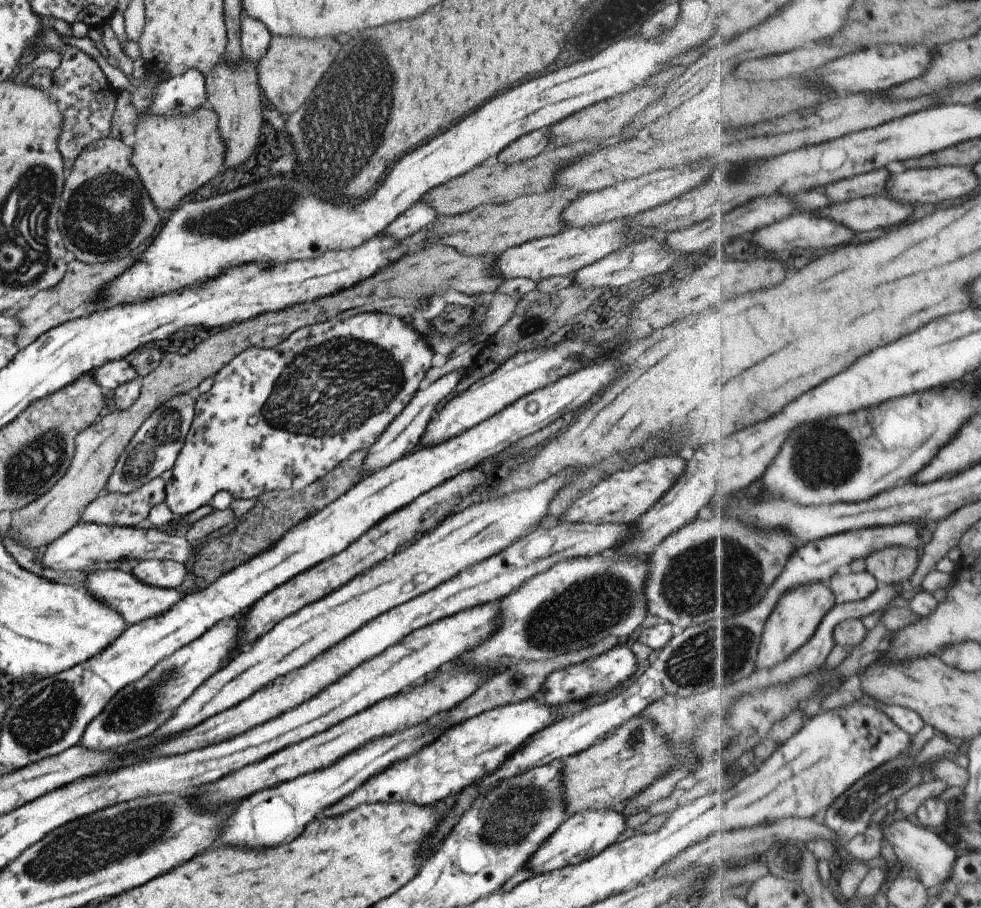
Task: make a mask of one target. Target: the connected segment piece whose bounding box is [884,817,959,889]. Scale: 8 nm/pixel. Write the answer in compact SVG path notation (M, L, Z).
M908 817L887 826L884 830L885 838L894 846L899 864L914 868L928 888L932 886L942 888L959 860L956 850L942 836L936 834L934 830L928 830L927 826L920 824L915 818Z

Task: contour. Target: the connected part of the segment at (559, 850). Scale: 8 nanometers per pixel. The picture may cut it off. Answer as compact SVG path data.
M620 809L614 810L587 810L570 815L550 835L547 836L536 852L528 859L526 868L531 876L557 871L572 866L600 854L611 844L618 842L620 834L626 830L626 816Z

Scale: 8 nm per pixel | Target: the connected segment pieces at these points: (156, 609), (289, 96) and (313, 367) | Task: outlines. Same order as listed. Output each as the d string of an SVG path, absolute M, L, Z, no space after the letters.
M120 569L94 570L81 584L93 599L119 612L128 627L144 619L164 614L182 600L179 589L163 589L141 583L131 572L124 572Z
M272 35L261 62L256 66L265 102L272 103L283 116L291 115L310 98L338 52L340 44L334 38L305 39Z
M364 312L356 314L348 320L331 319L311 326L301 327L292 332L288 338L270 349L248 348L238 356L234 356L224 368L213 378L214 384L210 392L198 395L196 399L195 416L188 432L175 466L172 468L172 478L166 482L165 503L175 517L186 515L209 504L215 494L220 491L229 492L233 499L248 499L265 497L273 490L303 490L309 484L327 476L338 464L346 461L352 454L366 451L376 443L380 434L388 428L392 420L400 415L404 406L419 392L418 386L426 372L432 367L434 352L422 334L418 334L408 320L380 314L380 312Z

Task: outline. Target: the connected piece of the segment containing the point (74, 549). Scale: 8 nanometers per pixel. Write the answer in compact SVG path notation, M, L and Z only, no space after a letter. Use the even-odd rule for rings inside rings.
M80 521L66 534L51 542L39 552L38 559L44 567L62 572L72 570L86 570L94 564L114 564L122 560L170 559L190 566L193 561L192 546L184 533L172 532L165 528L152 526L150 529L142 527L121 527L93 522Z

